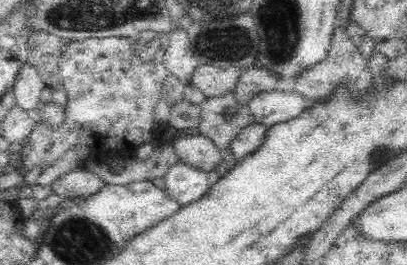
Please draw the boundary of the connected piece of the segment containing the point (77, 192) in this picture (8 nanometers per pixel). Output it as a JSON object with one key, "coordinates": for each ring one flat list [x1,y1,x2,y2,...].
{"coordinates":[[78,167,58,177,51,183,50,187,52,193,59,195,61,199,65,199,65,197,87,199,106,184,103,179,92,171]]}

